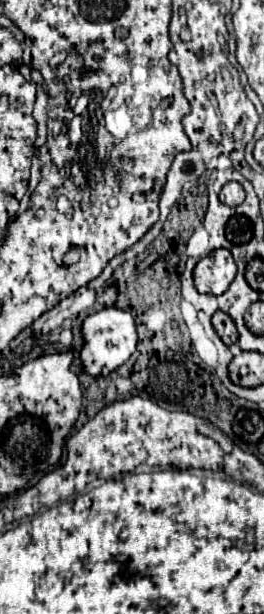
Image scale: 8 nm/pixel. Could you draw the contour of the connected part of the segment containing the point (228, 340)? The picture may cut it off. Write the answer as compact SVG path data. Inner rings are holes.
M217 310L217 312L213 314L213 318L211 318L211 324L213 324L215 332L219 334L219 338L221 338L227 346L237 340L237 328L235 328L233 320L229 318L229 314Z

